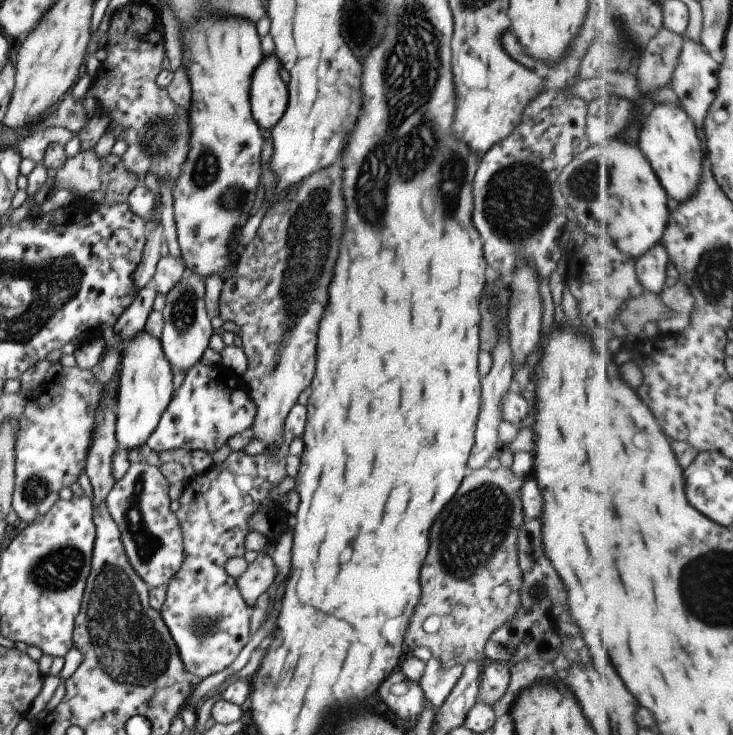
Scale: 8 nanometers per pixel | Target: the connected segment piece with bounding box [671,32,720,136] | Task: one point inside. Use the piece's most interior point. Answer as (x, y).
(697, 79)

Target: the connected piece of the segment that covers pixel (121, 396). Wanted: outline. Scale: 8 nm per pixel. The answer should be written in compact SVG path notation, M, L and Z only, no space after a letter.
M140 331L131 339L126 339L121 348L116 348L121 354L121 361L119 366L118 386L116 400L116 422L115 435L119 444L119 448L126 450L136 447L144 446L152 431L157 427L162 413L166 410L169 402L172 400L174 394L174 370L171 364L166 359L164 354L161 339L154 337L147 331Z

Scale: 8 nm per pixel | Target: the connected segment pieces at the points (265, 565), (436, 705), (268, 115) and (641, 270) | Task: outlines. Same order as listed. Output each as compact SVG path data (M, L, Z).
M259 553L254 562L237 578L237 587L247 605L255 607L257 600L272 588L278 571L270 554Z
M432 657L425 664L423 675L420 677L419 685L424 697L430 700L436 714L452 691L455 684L461 678L465 665L456 664L450 668L444 668L438 658Z
M275 52L263 55L252 73L250 87L251 115L260 128L274 128L289 103L288 87L280 77L282 68Z
M665 241L659 242L656 248L640 257L637 262L638 274L645 287L661 294L668 282L668 266L673 262Z

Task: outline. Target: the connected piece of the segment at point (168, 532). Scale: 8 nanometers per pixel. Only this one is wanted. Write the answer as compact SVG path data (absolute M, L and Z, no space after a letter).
M144 460L129 466L124 476L119 481L115 481L106 499L109 513L120 529L122 544L130 564L150 589L167 585L184 560L183 534L177 516L170 511L169 486L160 468Z

